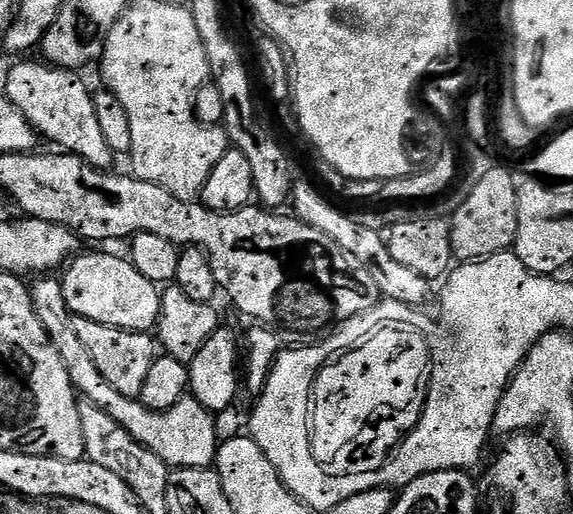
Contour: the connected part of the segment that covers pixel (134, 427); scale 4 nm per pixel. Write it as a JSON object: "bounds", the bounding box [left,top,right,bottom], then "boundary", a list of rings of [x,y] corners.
{"bounds":[31,274,219,469],"boundary":[[[53,274],[34,279],[31,291],[35,314],[39,314],[39,322],[43,322],[43,330],[47,330],[51,346],[59,350],[59,358],[63,358],[63,366],[67,366],[67,378],[71,378],[73,388],[82,401],[99,406],[99,410],[103,410],[103,414],[119,422],[119,426],[123,426],[123,430],[127,430],[127,434],[131,434],[135,442],[159,454],[159,458],[163,458],[163,462],[169,465],[170,469],[209,468],[216,461],[219,441],[214,413],[208,412],[191,394],[185,395],[182,400],[175,402],[175,406],[162,412],[143,406],[140,399],[132,400],[119,394],[119,390],[115,390],[115,386],[111,386],[107,378],[99,374],[91,354],[87,354],[83,341],[71,327],[74,314],[67,306],[67,298],[63,298],[60,279]]]}

